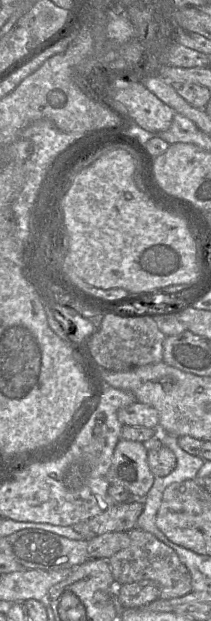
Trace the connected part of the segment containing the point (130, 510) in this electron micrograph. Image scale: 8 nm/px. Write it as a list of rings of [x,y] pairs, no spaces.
[[[143,501],[118,503],[87,522],[95,535],[110,532],[130,532],[136,528],[137,519],[143,509]]]

